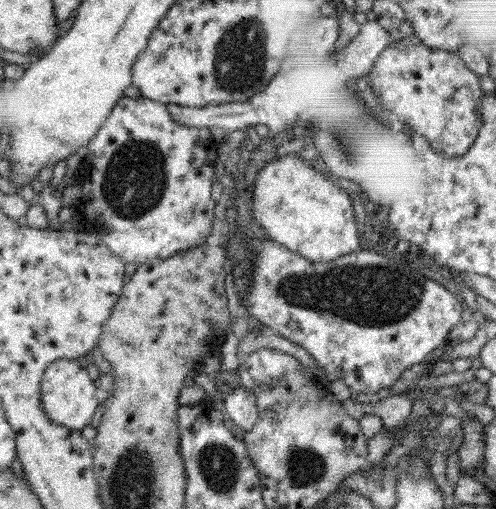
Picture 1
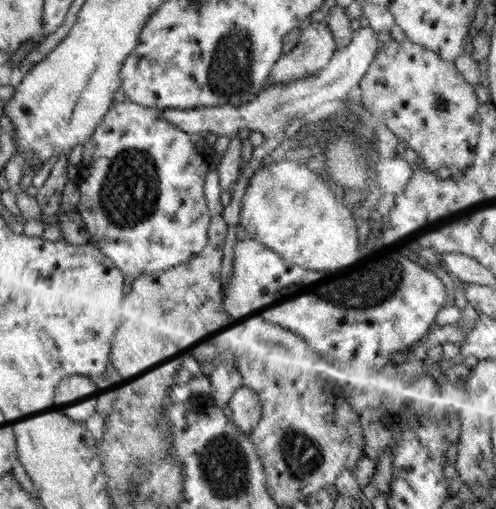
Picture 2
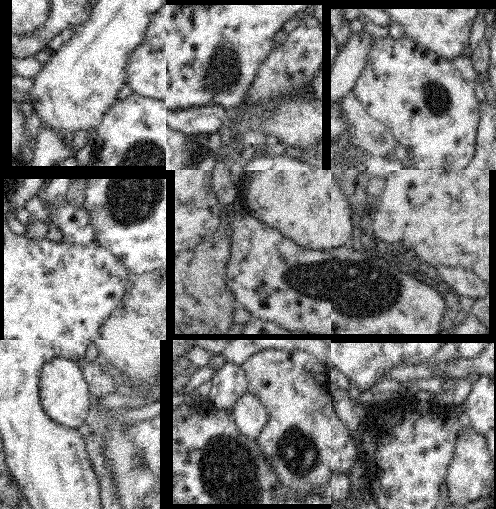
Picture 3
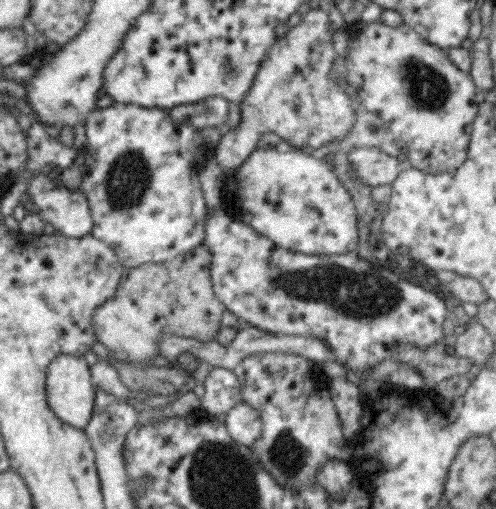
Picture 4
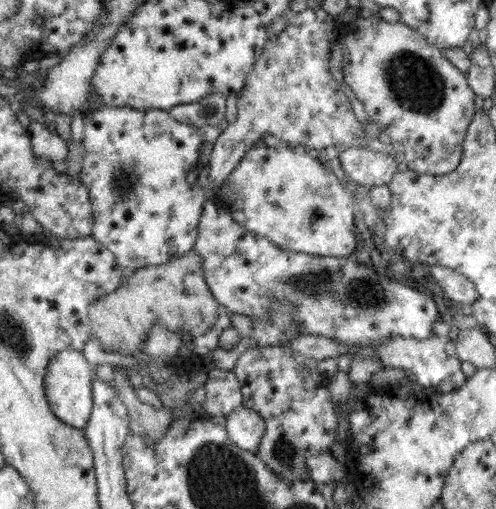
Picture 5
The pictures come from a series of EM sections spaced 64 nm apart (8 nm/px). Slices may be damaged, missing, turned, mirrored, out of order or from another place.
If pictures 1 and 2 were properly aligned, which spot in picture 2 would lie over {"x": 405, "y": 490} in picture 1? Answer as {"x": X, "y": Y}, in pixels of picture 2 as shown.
{"x": 408, "y": 484}

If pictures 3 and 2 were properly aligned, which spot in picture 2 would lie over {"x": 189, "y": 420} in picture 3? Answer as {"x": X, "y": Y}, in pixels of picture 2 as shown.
{"x": 185, "y": 420}

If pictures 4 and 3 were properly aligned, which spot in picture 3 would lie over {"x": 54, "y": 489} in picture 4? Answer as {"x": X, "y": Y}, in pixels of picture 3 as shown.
{"x": 48, "y": 489}

